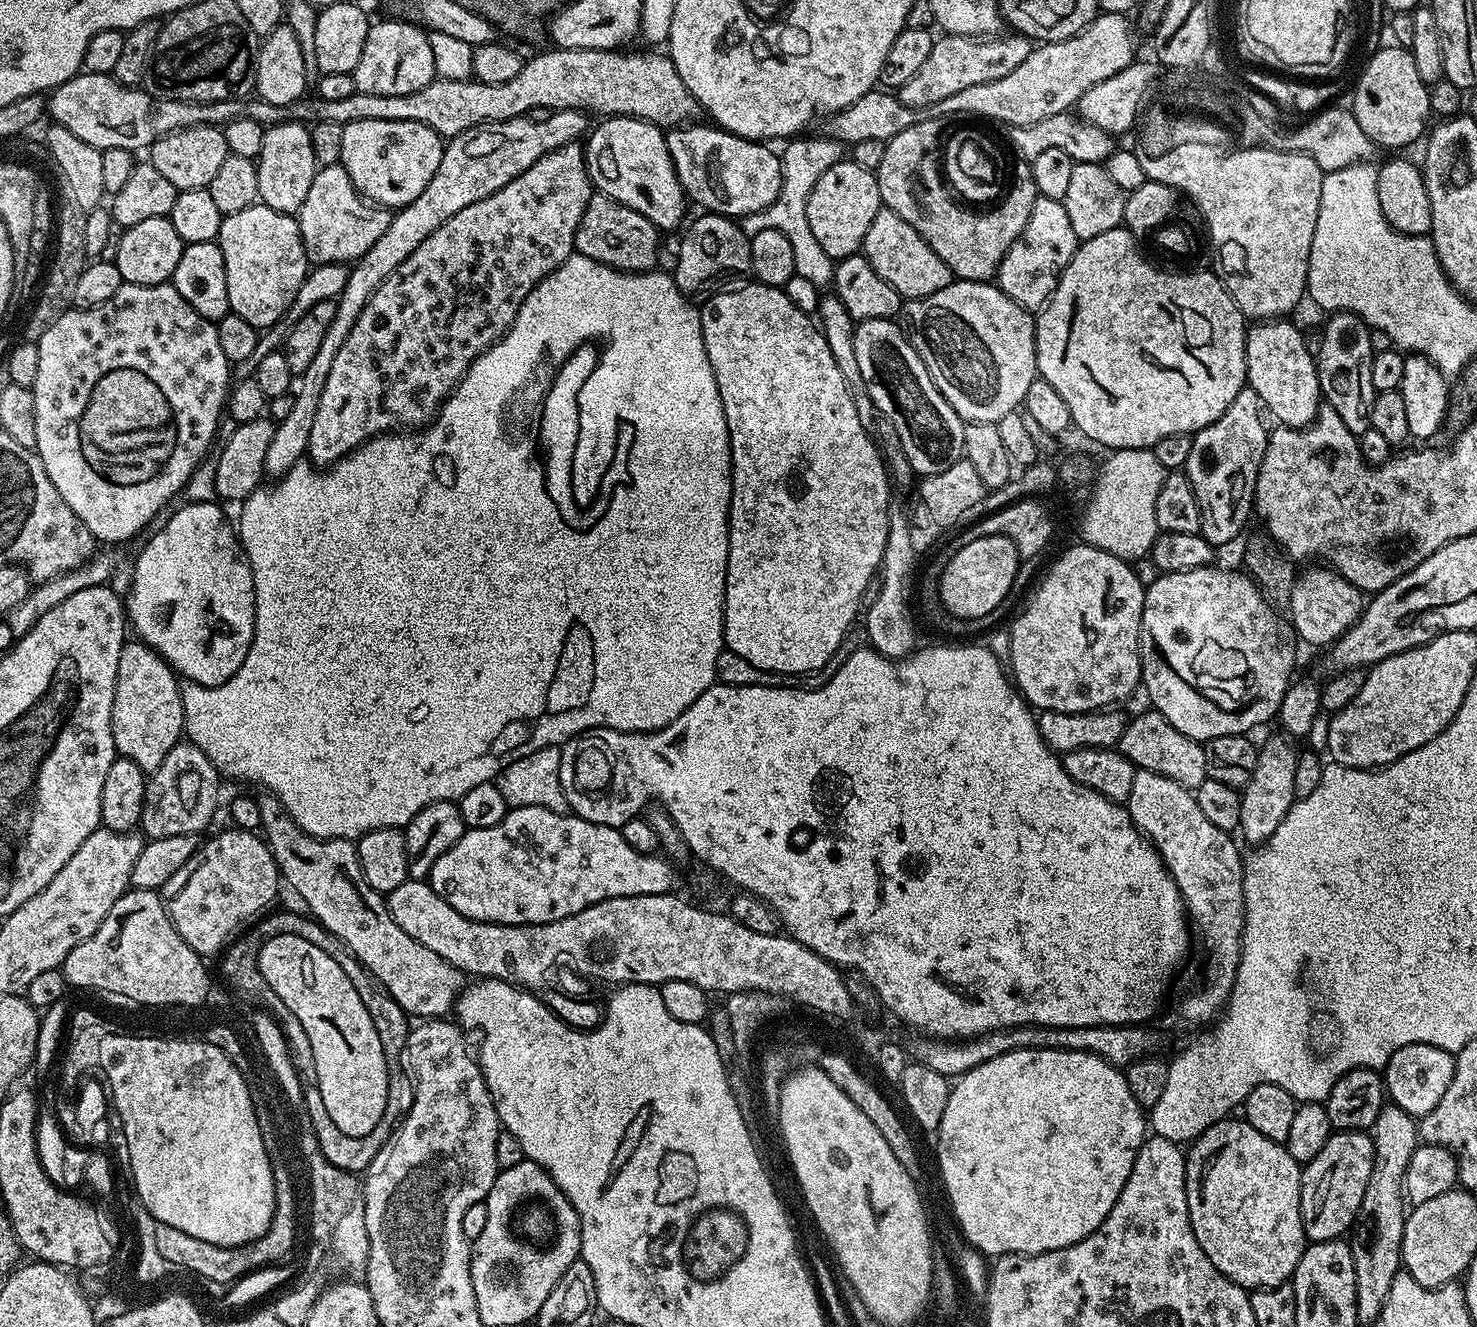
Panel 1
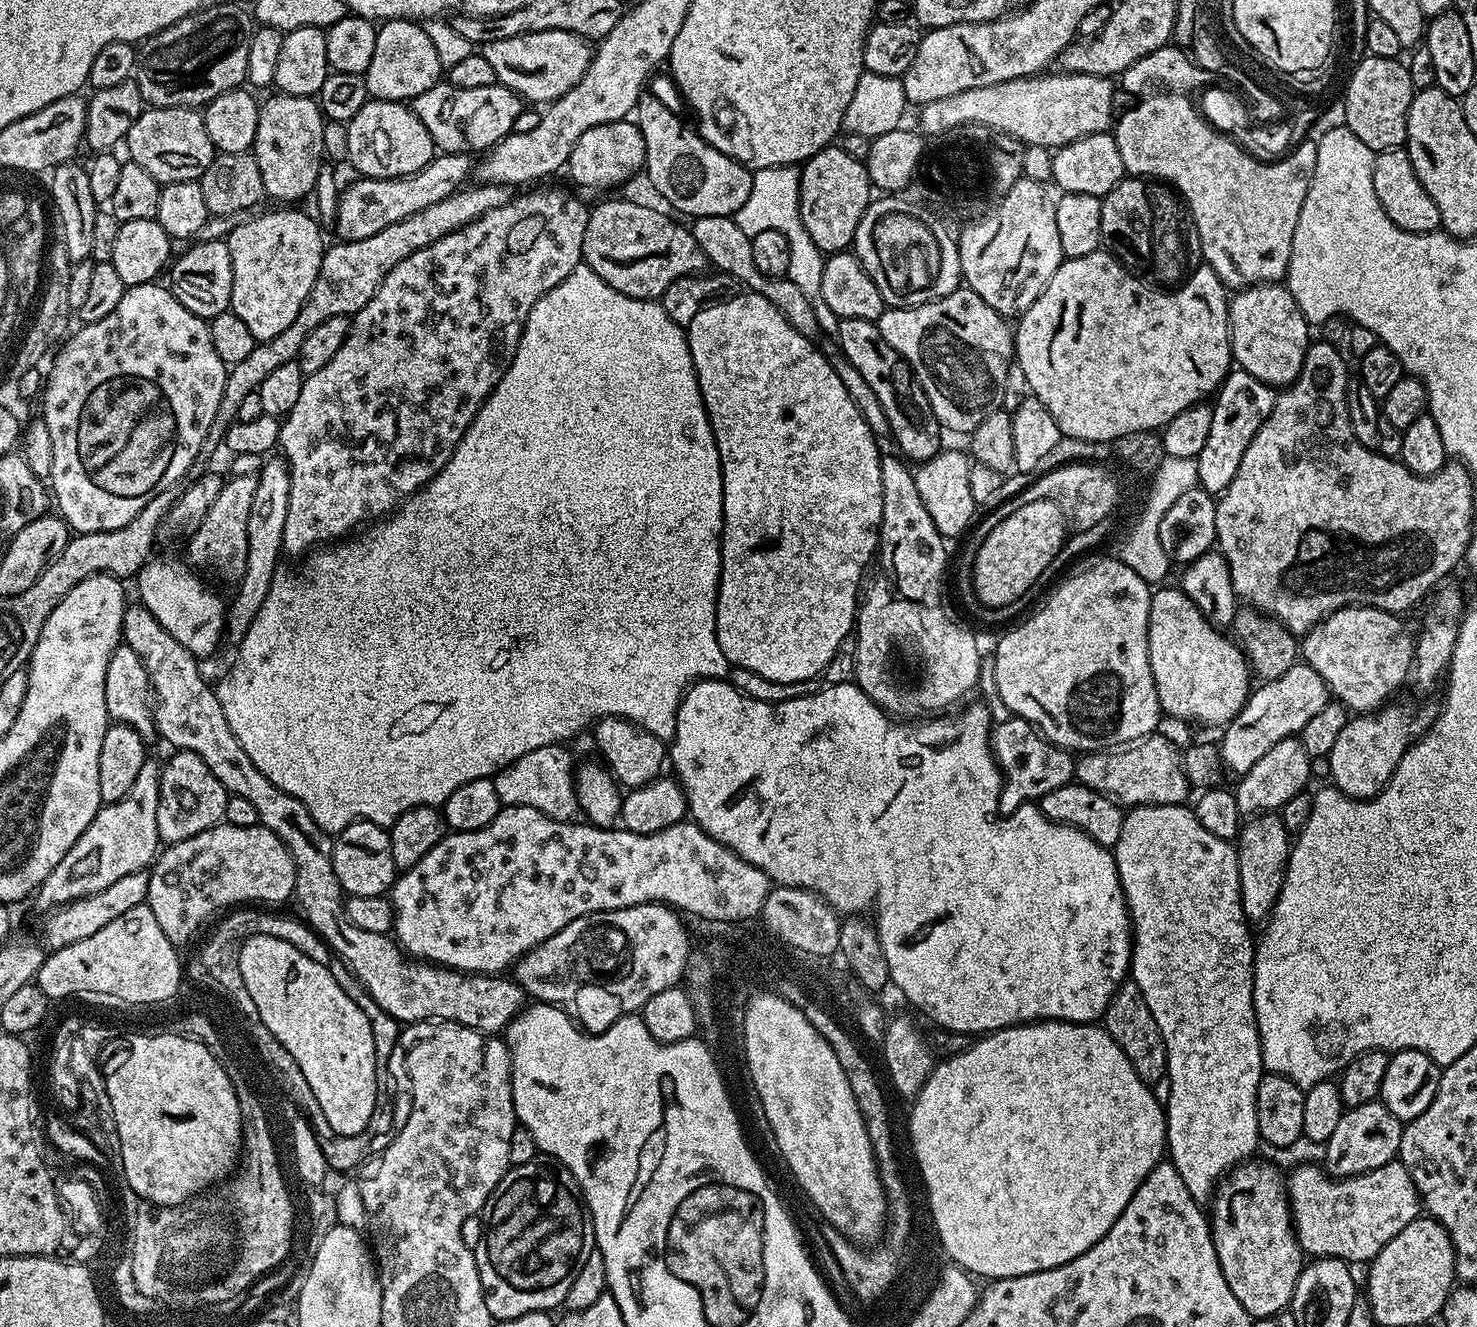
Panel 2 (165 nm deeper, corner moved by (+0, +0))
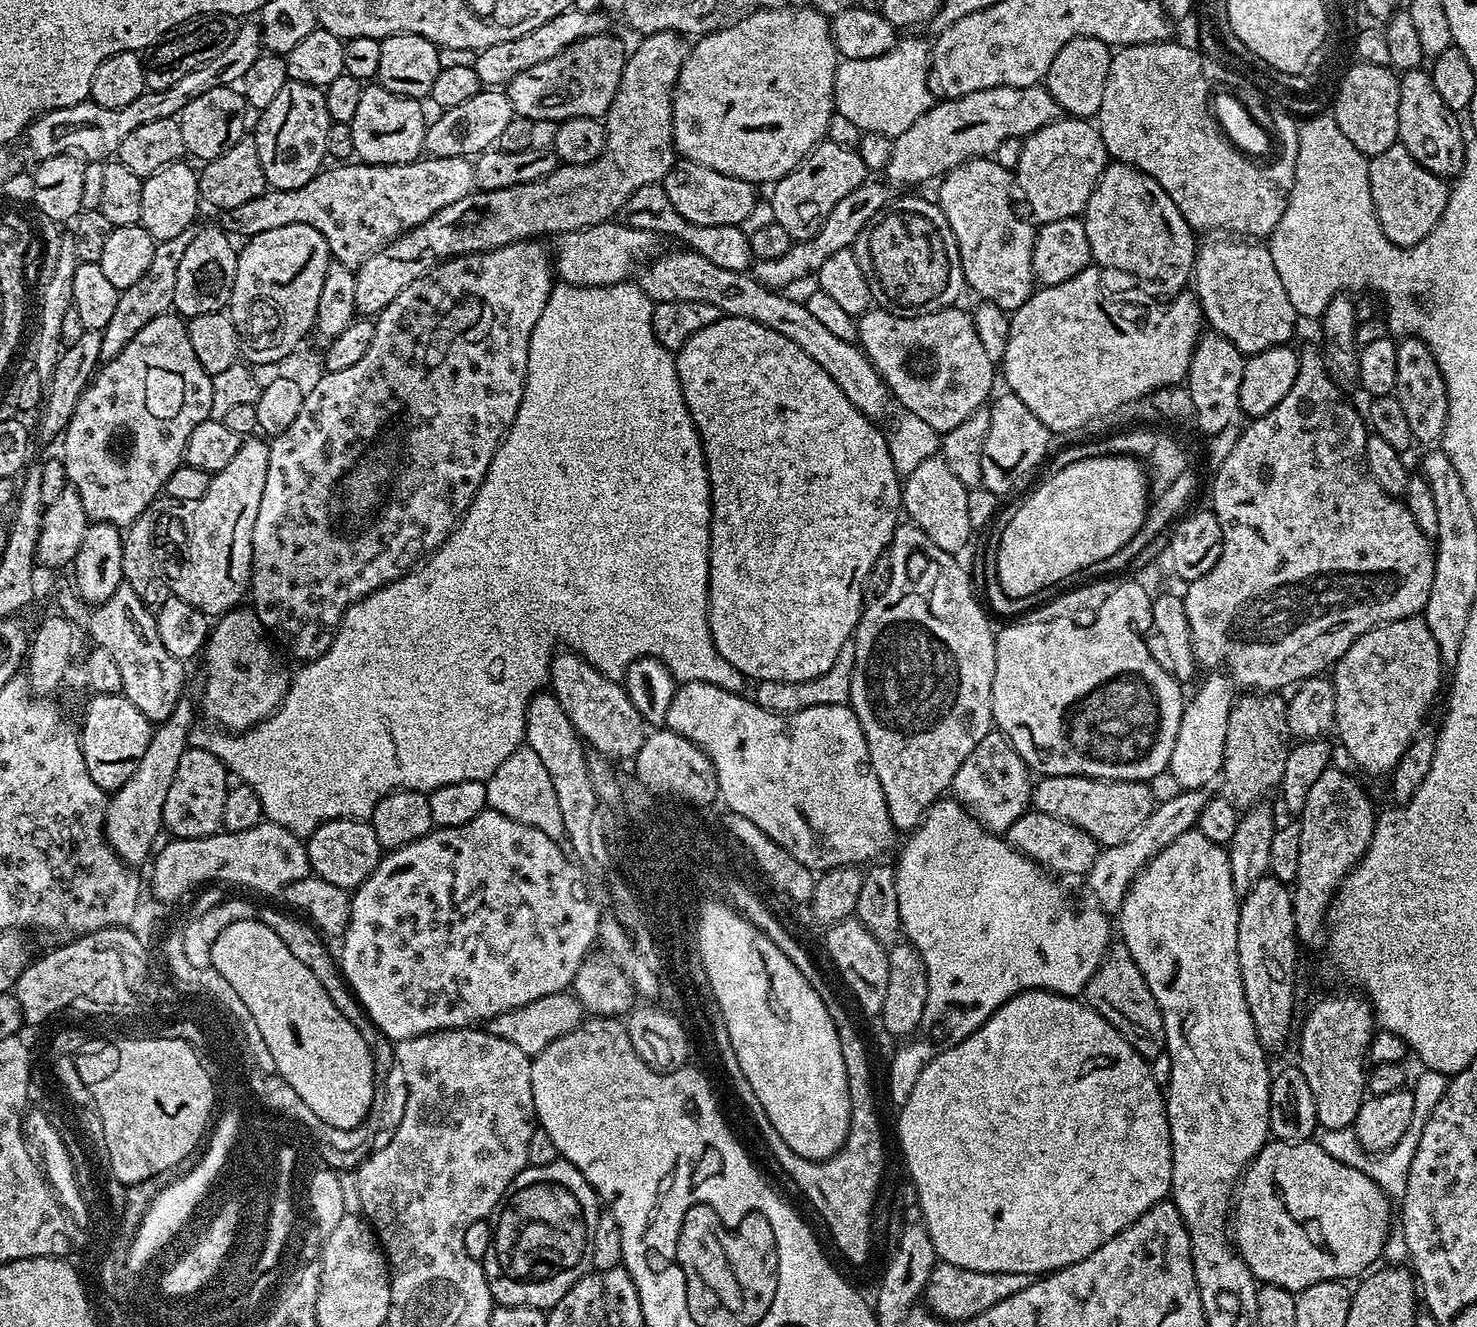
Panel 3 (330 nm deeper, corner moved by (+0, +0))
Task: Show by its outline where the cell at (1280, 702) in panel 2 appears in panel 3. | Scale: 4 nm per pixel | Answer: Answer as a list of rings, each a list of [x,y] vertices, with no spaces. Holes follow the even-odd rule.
[[[1183,790],[1176,798],[1170,801],[1157,803],[1152,809],[1150,818],[1142,822],[1142,826],[1130,838],[1126,838],[1120,844],[1109,844],[1101,851],[1100,857],[1094,862],[1094,866],[1086,873],[1088,888],[1092,891],[1092,896],[1097,905],[1105,913],[1119,913],[1124,896],[1128,892],[1132,880],[1156,857],[1174,838],[1178,838],[1186,832],[1191,832],[1196,827],[1196,819],[1206,806],[1209,797],[1203,791]]]

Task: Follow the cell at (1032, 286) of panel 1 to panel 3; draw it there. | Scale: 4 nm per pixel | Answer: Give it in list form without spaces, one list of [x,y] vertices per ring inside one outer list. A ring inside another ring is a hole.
[[[977,158],[975,160],[968,160],[964,164],[958,165],[956,168],[951,168],[949,172],[944,173],[940,184],[940,197],[938,203],[940,209],[946,214],[946,218],[950,222],[950,230],[956,239],[956,245],[960,251],[960,261],[962,262],[962,270],[964,271],[964,282],[969,289],[973,288],[974,291],[980,295],[979,299],[986,304],[993,304],[998,306],[1002,311],[1009,314],[1018,311],[1018,309],[1031,298],[1034,291],[1034,273],[1032,271],[1032,255],[1034,254],[1034,242],[1036,241],[1036,233],[1033,225],[1027,219],[1020,220],[1018,213],[1012,209],[1012,192],[1014,196],[1014,176],[1009,169],[998,166],[998,162],[994,158]]]

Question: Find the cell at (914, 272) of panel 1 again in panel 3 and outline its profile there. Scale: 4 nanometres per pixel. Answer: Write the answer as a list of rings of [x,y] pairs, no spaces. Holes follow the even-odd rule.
[[[920,196],[893,199],[892,203],[878,210],[874,218],[864,220],[854,251],[858,266],[862,266],[862,274],[866,274],[866,282],[870,282],[873,301],[885,312],[902,316],[921,316],[927,312],[937,312],[953,307],[959,301],[956,299],[959,298],[960,291],[965,291],[960,251],[950,230],[950,222],[939,203],[932,201],[931,204]]]

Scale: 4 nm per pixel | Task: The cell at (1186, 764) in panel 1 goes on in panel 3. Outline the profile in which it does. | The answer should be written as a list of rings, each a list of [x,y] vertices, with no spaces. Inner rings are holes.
[[[1045,776],[1035,781],[1031,807],[1062,818],[1090,834],[1101,846],[1120,844],[1150,818],[1154,801],[1143,780],[1095,780],[1089,776]]]

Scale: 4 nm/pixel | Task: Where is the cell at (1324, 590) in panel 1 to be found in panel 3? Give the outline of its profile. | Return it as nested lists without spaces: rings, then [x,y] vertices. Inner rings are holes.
[[[1423,615],[1407,616],[1389,624],[1379,624],[1362,634],[1342,654],[1342,658],[1331,669],[1330,679],[1334,686],[1334,706],[1336,707],[1335,735],[1340,735],[1340,744],[1348,751],[1348,756],[1360,768],[1368,772],[1391,773],[1398,758],[1406,754],[1406,746],[1416,733],[1425,727],[1424,719],[1440,692],[1440,679],[1446,665],[1440,660],[1438,644],[1430,634]]]

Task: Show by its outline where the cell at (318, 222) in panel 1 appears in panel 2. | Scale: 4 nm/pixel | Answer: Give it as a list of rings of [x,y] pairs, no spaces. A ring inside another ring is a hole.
[[[445,152],[433,155],[432,161],[422,170],[409,176],[395,176],[389,180],[356,178],[356,181],[339,193],[337,202],[337,218],[334,232],[341,241],[370,238],[370,234],[378,234],[378,230],[386,230],[386,226],[394,226],[394,222],[402,222],[402,218],[410,218],[410,214],[418,214],[426,210],[426,206],[434,206],[434,202],[442,202],[442,198],[450,198],[450,194],[465,187],[467,176],[474,172],[474,160],[467,152]]]

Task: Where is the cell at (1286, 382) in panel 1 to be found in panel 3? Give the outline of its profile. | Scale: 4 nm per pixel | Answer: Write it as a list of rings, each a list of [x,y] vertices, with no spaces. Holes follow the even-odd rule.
[[[1220,238],[1213,244],[1199,245],[1194,265],[1194,295],[1200,302],[1200,310],[1207,327],[1222,338],[1234,342],[1245,357],[1270,350],[1279,344],[1288,344],[1296,332],[1297,305],[1290,302],[1278,270],[1274,270],[1274,258],[1263,243],[1248,238]]]

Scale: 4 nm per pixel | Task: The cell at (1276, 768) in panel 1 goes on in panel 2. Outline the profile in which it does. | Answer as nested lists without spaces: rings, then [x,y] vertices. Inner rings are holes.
[[[1276,812],[1257,815],[1241,827],[1234,847],[1238,858],[1240,897],[1244,914],[1252,922],[1256,922],[1256,920],[1267,921],[1272,905],[1276,903],[1278,894],[1282,890],[1284,872],[1288,868],[1288,853],[1290,851],[1288,827],[1281,822]]]

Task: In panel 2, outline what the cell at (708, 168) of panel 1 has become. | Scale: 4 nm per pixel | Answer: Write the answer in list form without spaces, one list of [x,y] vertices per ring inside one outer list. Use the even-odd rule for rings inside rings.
[[[641,95],[634,109],[634,123],[640,127],[642,138],[646,142],[643,171],[648,172],[648,180],[656,187],[656,192],[662,199],[668,200],[669,209],[677,208],[681,217],[695,218],[697,216],[730,216],[735,217],[736,211],[746,202],[752,185],[752,172],[739,164],[733,156],[722,154],[714,146],[704,141],[703,136],[695,127],[687,128],[676,117],[672,108],[667,108],[656,96]]]

